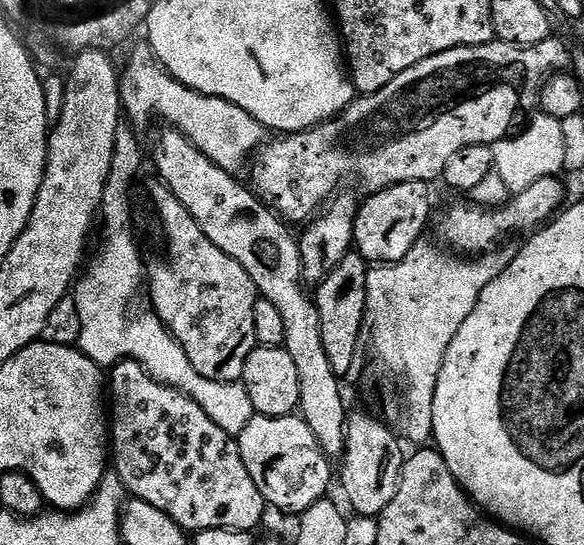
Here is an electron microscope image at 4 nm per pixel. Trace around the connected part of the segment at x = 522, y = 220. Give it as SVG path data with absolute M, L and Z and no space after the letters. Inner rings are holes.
M558 177L537 180L537 184L529 184L529 188L518 191L510 199L509 204L496 210L484 208L479 204L453 207L439 226L439 234L444 238L442 241L448 247L456 246L451 248L458 251L460 255L482 256L492 249L491 241L501 237L502 234L515 234L518 230L531 232L542 227L548 220L554 219L557 211L564 205L563 186L559 181Z

